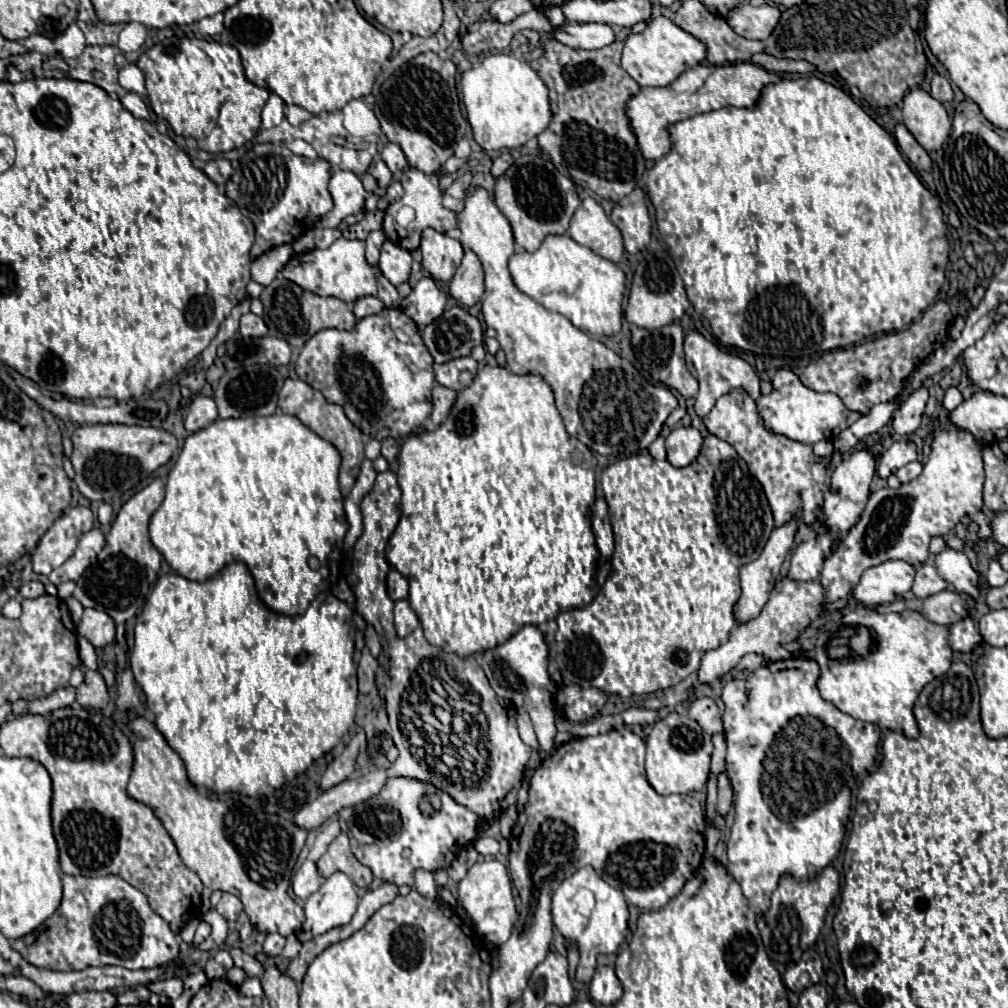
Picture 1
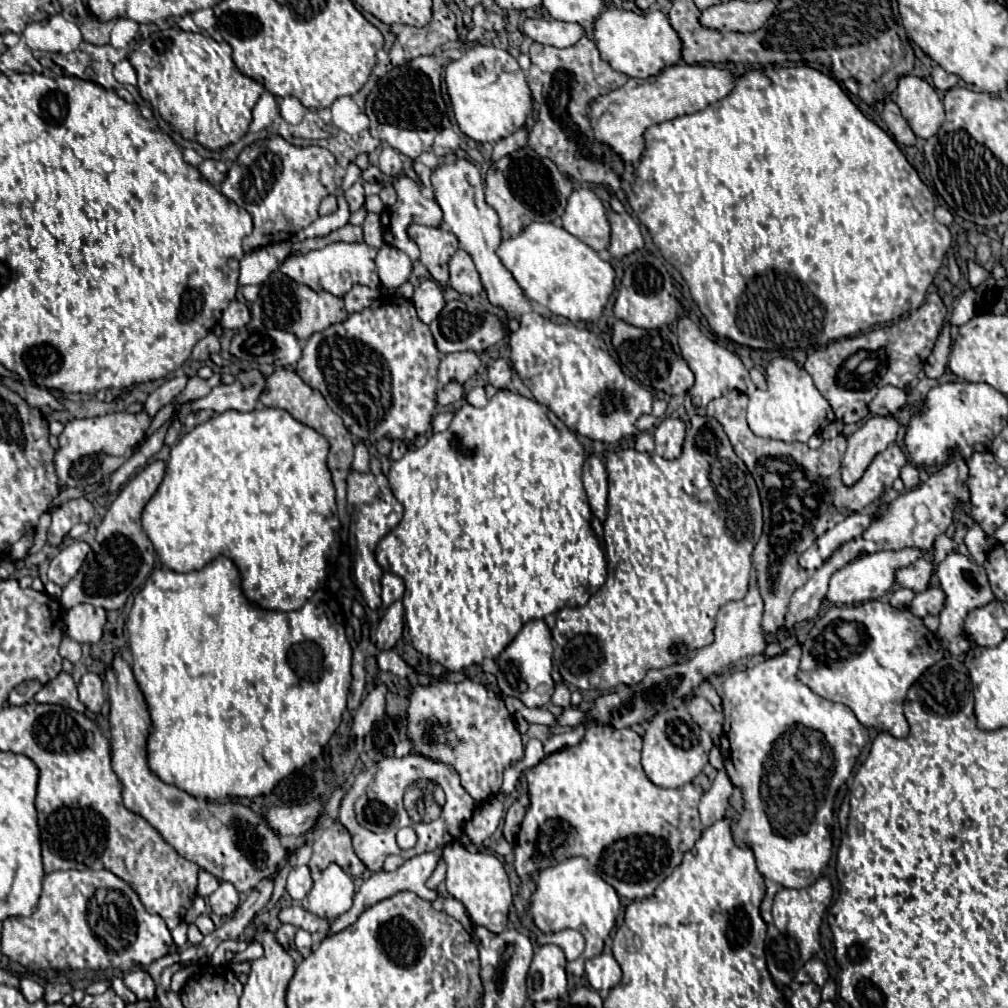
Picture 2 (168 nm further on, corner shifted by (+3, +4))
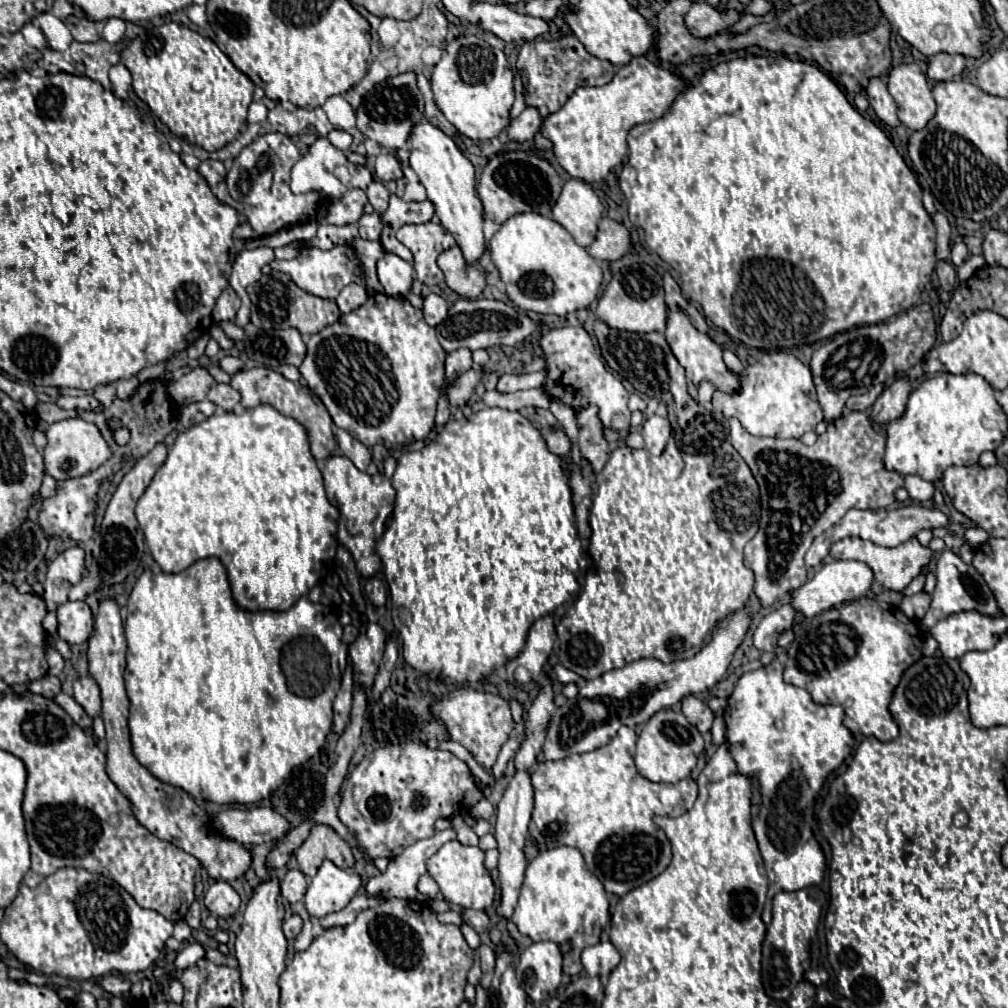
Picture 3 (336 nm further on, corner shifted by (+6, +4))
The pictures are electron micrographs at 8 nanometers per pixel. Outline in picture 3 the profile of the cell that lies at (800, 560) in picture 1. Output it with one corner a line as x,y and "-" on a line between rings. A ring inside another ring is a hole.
904,506
904,508
898,508
898,510
848,510
846,516
834,524
830,530
826,530
822,536
814,538
810,550
806,552
806,566
808,570
816,570
822,560
828,556
828,548
832,542
836,540
842,540
844,536
858,536
862,540
870,540
878,546
886,546
886,548
894,548
894,546
900,546
902,542
910,540
912,536
916,536
920,530
928,528
928,530
934,530
934,528
940,528
940,526
948,526
948,516
936,508
926,508
926,506

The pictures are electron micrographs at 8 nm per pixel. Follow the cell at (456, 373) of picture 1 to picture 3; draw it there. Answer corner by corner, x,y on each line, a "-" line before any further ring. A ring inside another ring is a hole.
458,348
446,356
446,386
452,384
460,374
470,370
472,366
472,352
468,348

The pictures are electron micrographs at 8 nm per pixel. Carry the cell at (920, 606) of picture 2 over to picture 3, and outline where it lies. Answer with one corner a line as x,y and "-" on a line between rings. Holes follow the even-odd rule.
918,592
914,596
904,596
900,602
900,610
910,620
920,620
928,608
930,608
930,596
926,592

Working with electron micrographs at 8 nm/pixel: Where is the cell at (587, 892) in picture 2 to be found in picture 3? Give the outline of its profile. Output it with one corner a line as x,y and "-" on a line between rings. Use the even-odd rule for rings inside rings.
558,846
552,850
544,850
540,852
526,868
526,878
522,884
522,892
518,898
518,904
514,908
512,914
512,922
518,926
518,930
526,936
530,936
534,942
536,940
552,940
556,944
570,944
570,950
564,954
564,974
568,976
576,976
582,972
582,962
580,962
580,952
592,944
600,942
600,934
604,930
604,926
610,920
610,902
608,902
608,894
604,892
604,886
600,884
600,880
596,880
596,876
592,876
584,864
584,858
580,854
578,848
570,848
570,846

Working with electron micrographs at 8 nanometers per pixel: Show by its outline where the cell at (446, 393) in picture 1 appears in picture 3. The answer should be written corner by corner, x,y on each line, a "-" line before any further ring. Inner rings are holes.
470,368
468,372
464,372
452,386
448,386
448,400
450,400
450,406
462,408
462,406
470,400
472,392
474,392
474,388
478,386
480,380
482,380
482,372
480,372
480,370

